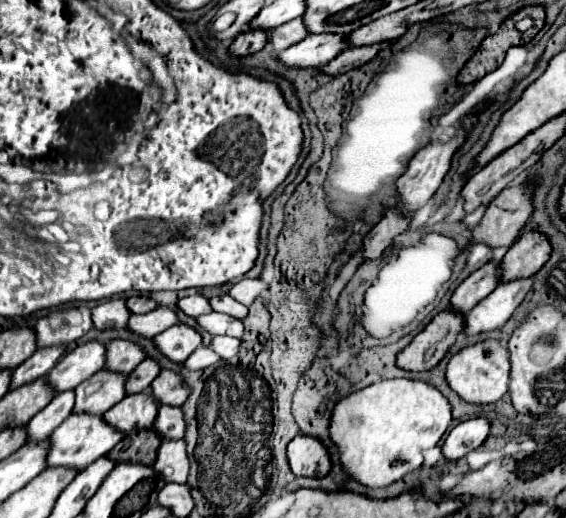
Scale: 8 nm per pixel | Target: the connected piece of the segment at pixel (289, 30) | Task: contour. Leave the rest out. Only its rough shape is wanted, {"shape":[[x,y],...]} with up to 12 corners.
{"shape":[[292,19],[270,31],[268,41],[284,51],[306,35],[306,23]]}

